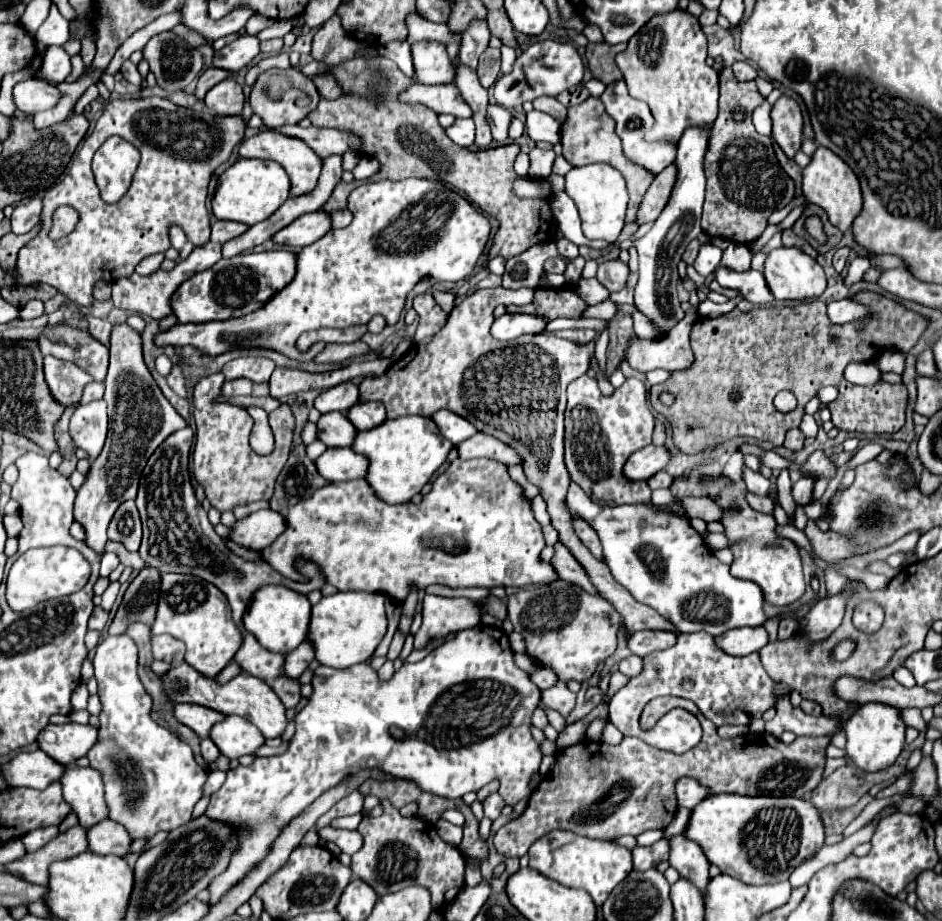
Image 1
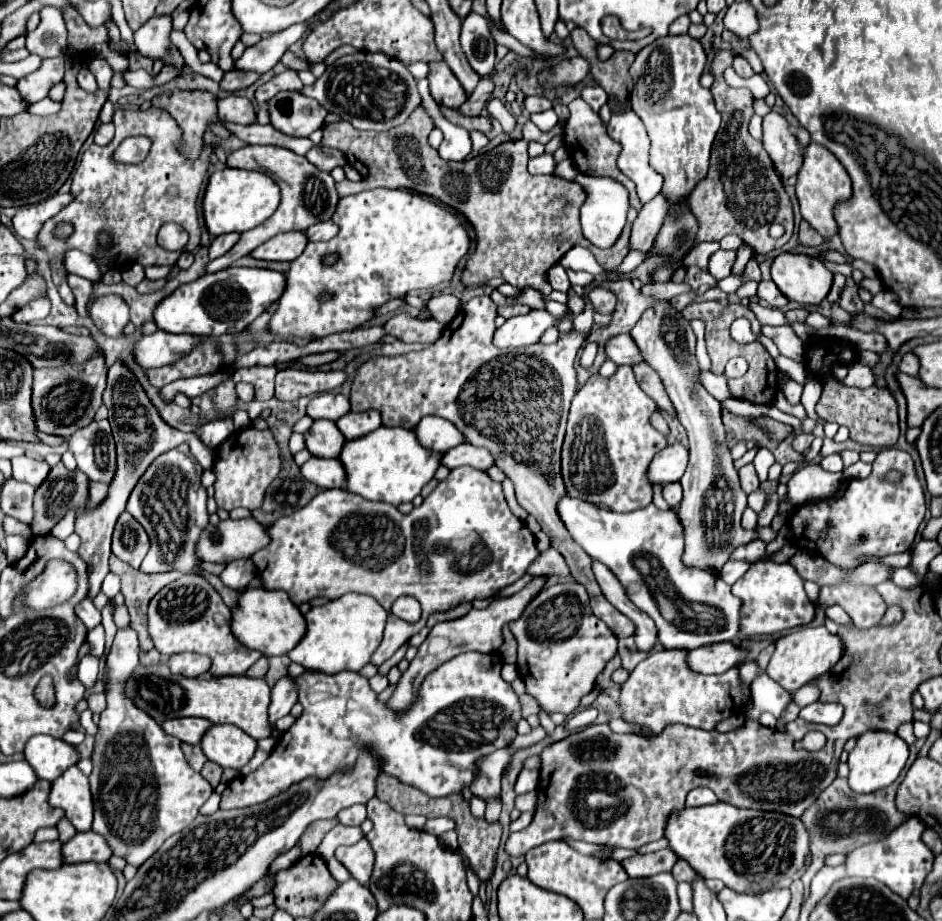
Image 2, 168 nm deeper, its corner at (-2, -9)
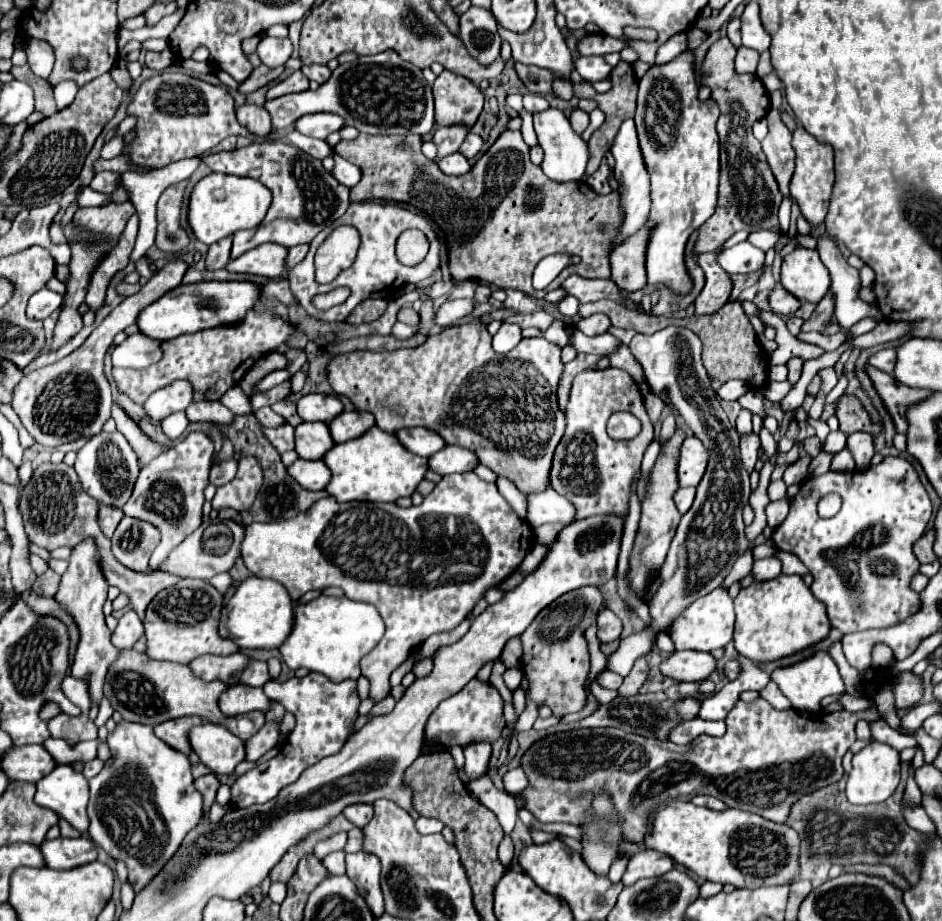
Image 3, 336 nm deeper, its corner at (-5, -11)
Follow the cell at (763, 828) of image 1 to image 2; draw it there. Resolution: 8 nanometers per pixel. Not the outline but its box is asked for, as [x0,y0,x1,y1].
[665,802,809,894]

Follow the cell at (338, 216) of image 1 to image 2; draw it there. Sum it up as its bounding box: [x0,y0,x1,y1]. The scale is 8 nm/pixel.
[307,220,339,240]

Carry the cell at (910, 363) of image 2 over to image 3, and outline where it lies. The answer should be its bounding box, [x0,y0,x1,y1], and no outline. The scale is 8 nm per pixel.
[868,348,894,372]

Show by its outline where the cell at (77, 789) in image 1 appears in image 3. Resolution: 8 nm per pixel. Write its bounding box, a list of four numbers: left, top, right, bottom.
[34,766,88,832]

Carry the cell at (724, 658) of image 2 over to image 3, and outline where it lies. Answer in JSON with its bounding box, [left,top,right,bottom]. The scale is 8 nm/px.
[660,650,716,682]

